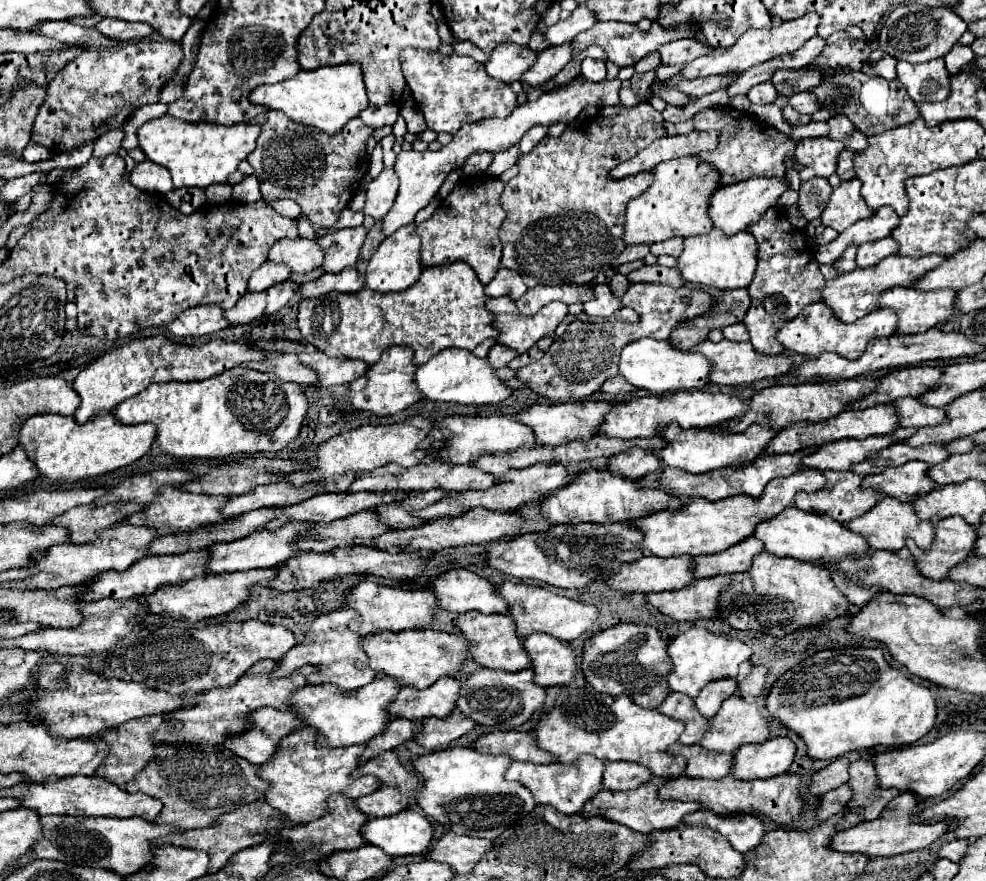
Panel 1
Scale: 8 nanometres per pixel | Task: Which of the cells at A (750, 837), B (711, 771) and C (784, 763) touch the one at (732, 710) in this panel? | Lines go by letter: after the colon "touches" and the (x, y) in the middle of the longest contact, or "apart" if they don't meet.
A: apart
B: touches (715, 750)
C: touches (750, 743)

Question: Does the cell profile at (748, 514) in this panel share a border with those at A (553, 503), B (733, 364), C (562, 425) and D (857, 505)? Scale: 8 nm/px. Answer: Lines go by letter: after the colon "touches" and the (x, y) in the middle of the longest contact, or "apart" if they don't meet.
A: touches (662, 510)
B: apart
C: apart
D: touches (813, 490)

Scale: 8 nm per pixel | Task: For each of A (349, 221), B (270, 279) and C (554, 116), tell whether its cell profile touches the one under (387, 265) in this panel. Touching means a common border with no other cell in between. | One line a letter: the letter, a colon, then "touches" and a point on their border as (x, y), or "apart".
A: apart
B: apart
C: touches (399, 229)

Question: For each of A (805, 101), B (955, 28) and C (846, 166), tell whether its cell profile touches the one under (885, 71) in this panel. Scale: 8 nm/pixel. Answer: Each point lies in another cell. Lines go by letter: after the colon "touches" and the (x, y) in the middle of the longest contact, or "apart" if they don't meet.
A: apart
B: touches (888, 53)
C: apart

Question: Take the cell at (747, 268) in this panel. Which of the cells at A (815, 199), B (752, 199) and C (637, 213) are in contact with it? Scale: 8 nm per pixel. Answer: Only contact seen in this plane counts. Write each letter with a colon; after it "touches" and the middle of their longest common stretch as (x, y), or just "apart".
A: apart
B: touches (727, 234)
C: touches (699, 234)

